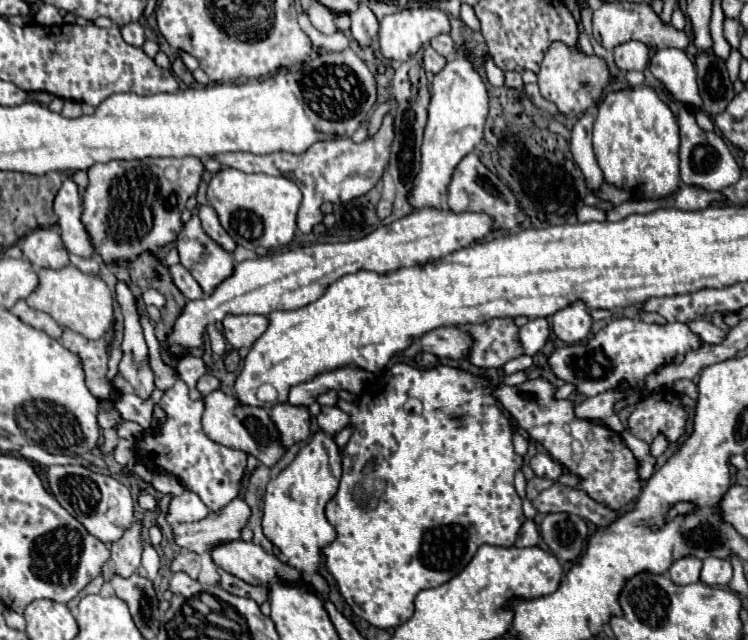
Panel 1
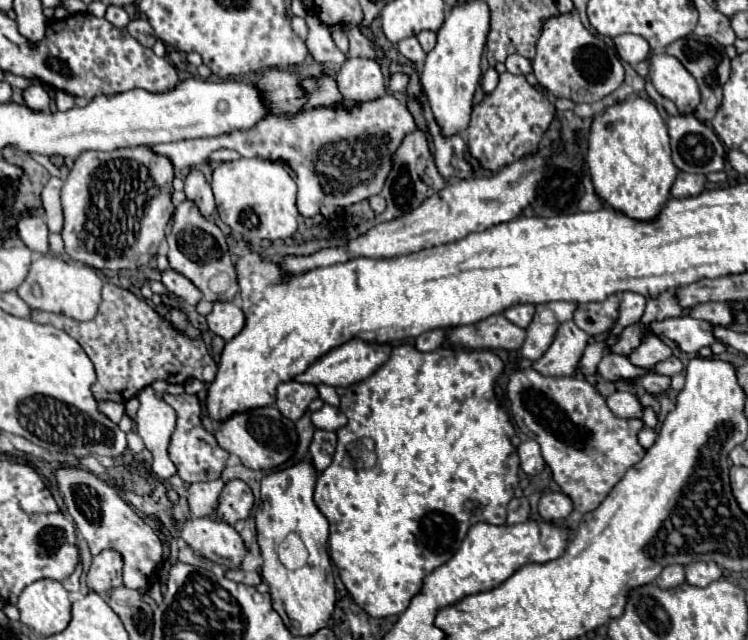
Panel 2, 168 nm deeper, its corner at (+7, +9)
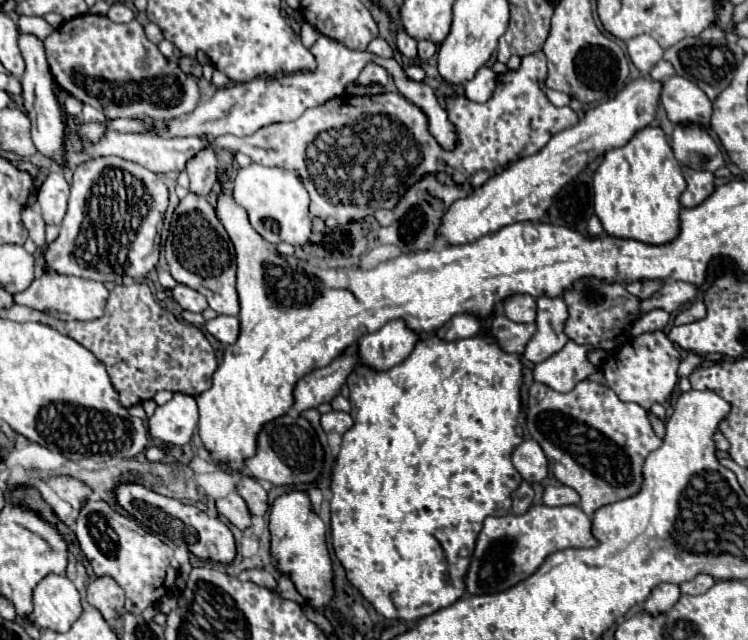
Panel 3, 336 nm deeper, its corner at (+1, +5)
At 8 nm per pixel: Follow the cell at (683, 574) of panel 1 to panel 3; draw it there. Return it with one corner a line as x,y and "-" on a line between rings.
659,584
653,588
651,596
647,598
645,610
651,614
667,612
667,610
671,610
671,606
675,606
679,596
681,596
679,584

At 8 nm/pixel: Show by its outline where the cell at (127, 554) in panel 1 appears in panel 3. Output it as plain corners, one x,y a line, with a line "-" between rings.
111,576
95,578
89,584
87,602
91,606
95,606
107,622
113,622
117,616
121,616
125,612
125,608
123,608
123,602
125,602
123,588

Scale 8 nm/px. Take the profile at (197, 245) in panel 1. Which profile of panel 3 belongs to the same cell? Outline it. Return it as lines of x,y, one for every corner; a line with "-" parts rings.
189,192
179,202
165,242
165,258
169,262
171,276
201,292
217,314
239,314
239,296
235,290
235,250
207,198

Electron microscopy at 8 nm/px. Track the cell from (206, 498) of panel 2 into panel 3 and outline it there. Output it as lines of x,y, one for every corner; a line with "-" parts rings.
231,492
225,498
217,500
215,506
217,506
217,512
221,516
225,516
237,528
245,530
245,528
251,526
251,514
247,510
247,504
245,504
245,500
237,492

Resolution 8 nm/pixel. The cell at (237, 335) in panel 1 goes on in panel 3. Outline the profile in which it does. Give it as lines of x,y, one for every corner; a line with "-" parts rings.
217,316
213,320
207,320
205,328
209,334
213,334
221,344
229,346
239,338
239,320
235,316

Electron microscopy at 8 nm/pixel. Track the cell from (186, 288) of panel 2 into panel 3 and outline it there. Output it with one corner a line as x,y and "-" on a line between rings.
177,284
173,288
173,298
179,302
179,306
183,310
191,310
191,312
203,312
207,308
207,300
203,294
199,294
197,290
189,288
189,286
183,286
183,284

